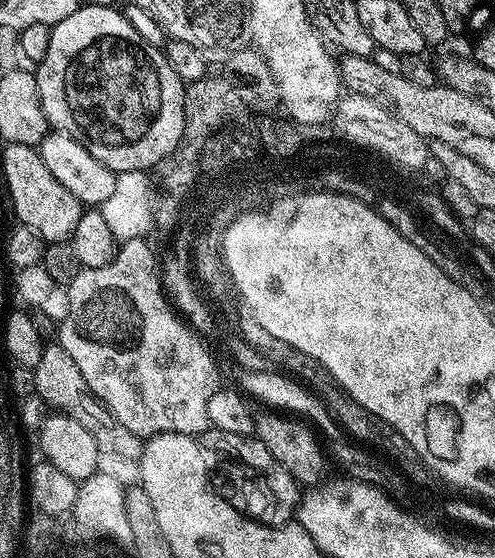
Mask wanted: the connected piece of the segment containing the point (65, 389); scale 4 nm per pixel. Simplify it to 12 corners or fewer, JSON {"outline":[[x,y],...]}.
{"outline":[[58,342],[44,343],[34,393],[77,418],[104,457],[138,461],[125,430]]}

